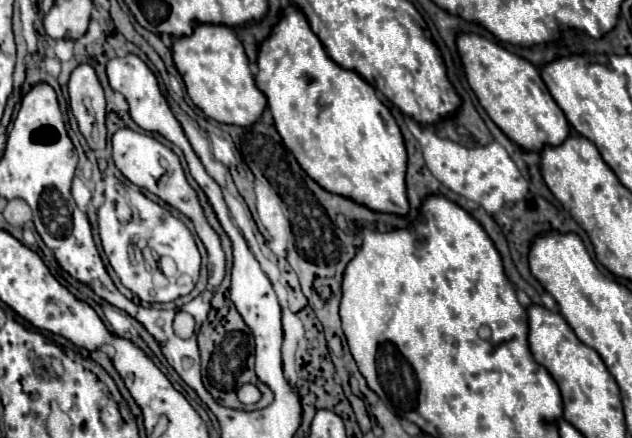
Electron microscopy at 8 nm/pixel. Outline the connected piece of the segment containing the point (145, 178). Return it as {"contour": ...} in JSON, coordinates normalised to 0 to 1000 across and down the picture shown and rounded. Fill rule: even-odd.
{"contour":[[[190,292],[180,306],[180,374],[209,420],[215,420],[218,429],[237,434],[244,447],[250,447],[253,457],[259,457],[263,466],[269,466],[272,475],[278,475],[282,484],[288,484],[291,493],[297,493],[304,502],[310,534],[329,575],[329,621],[332,621],[329,648],[345,653],[354,635],[354,612],[358,612],[358,589],[354,589],[354,575],[348,562],[348,543],[326,507],[320,475],[316,475],[316,461],[313,461],[313,447],[304,434],[304,425],[294,416],[294,402],[291,402],[291,388],[285,379],[282,356],[269,338],[253,329],[247,315],[241,315],[237,306],[212,301],[206,292]]]}

